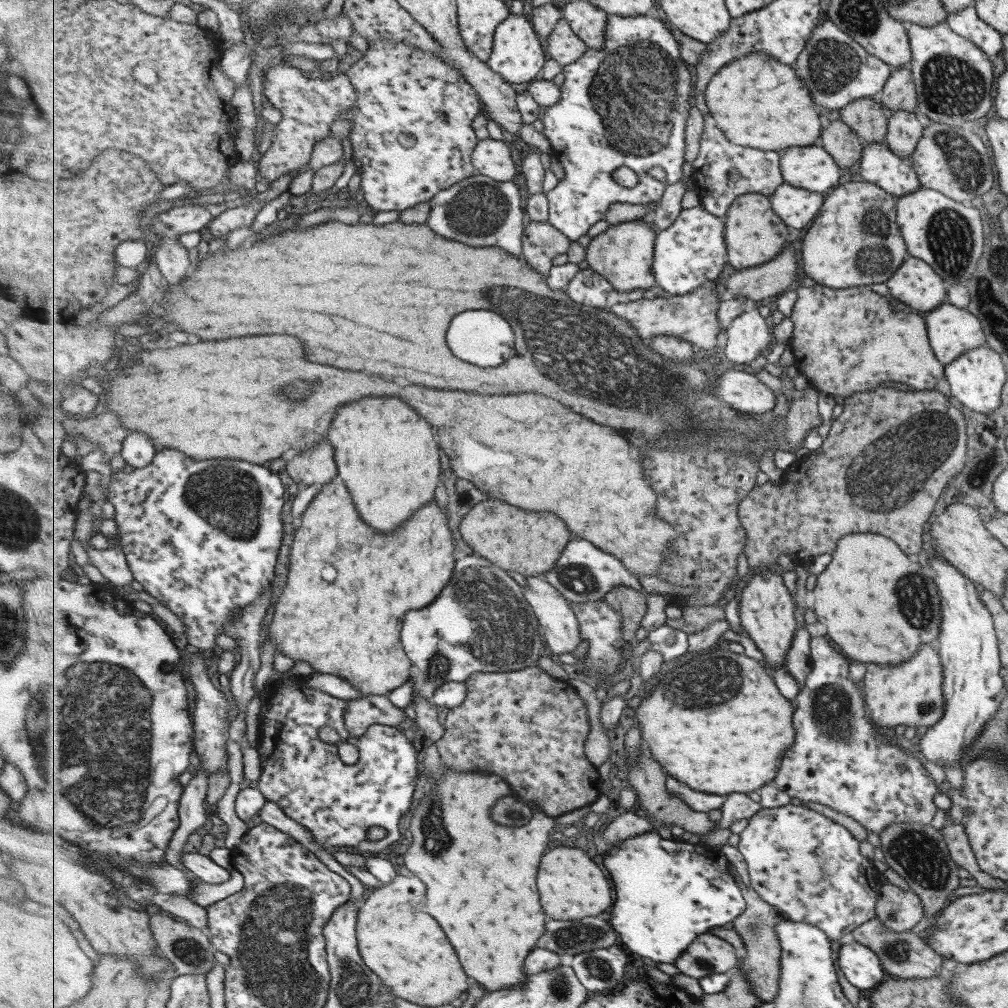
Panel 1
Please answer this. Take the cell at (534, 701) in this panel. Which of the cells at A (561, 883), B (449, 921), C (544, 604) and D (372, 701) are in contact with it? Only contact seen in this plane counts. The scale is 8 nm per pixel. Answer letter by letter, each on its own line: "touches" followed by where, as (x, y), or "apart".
A: apart
B: touches (486, 772)
C: apart
D: apart

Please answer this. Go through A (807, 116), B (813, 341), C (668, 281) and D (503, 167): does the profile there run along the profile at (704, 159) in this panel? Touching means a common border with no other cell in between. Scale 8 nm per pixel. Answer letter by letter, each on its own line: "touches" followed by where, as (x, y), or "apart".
A: touches (738, 144)
B: apart
C: touches (708, 211)
D: apart

